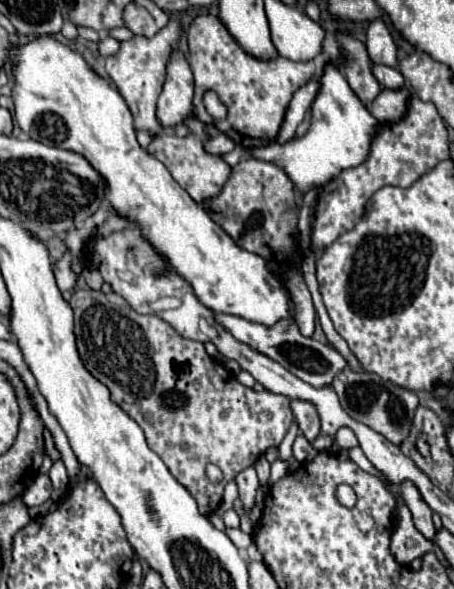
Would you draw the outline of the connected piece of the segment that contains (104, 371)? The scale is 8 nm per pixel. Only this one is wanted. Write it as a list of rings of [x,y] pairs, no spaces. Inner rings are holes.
[[[77,289],[71,297],[71,307],[75,311],[77,349],[85,369],[97,377],[111,391],[111,399],[139,423],[139,427],[145,431],[147,445],[163,459],[171,475],[193,495],[199,511],[203,515],[215,513],[223,497],[223,487],[239,471],[255,465],[265,449],[279,447],[293,423],[293,413],[289,409],[291,399],[271,391],[257,393],[241,385],[223,363],[205,353],[203,343],[183,339],[157,315],[135,313],[117,293],[105,295],[93,289]],[[207,463],[215,463],[223,471],[221,483],[213,485],[207,479]]]

